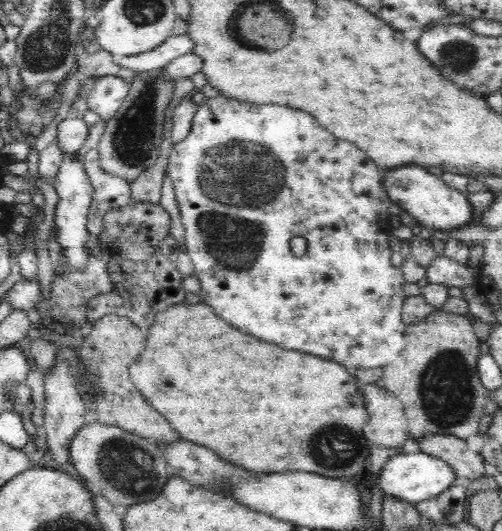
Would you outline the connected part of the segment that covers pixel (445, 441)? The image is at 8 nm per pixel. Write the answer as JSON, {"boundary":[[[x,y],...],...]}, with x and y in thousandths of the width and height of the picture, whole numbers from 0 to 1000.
{"boundary":[[[849,817],[831,834],[837,849],[865,863],[878,863],[882,870],[898,878],[912,900],[932,900],[940,906],[968,896],[964,861],[956,851],[932,846],[928,831],[910,821]]]}

